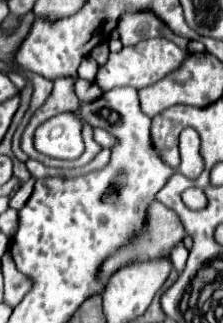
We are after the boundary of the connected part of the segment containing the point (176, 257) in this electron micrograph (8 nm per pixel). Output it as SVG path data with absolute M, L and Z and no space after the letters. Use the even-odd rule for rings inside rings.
M181 240L181 242L171 251L170 260L173 268L178 273L181 273L184 270L188 255L189 251L185 248L183 240Z

